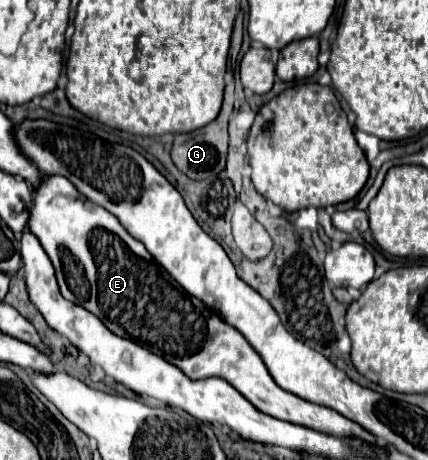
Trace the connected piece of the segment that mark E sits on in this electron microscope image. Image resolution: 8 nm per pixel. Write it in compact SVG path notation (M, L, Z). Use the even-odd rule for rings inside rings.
M43 176L41 184L33 188L27 228L39 238L53 262L63 298L93 312L113 334L129 338L153 354L163 356L191 380L209 376L227 380L251 400L257 410L273 418L337 438L361 436L361 440L373 440L373 444L377 444L371 432L339 412L279 388L261 356L239 330L225 324L219 314L207 308L199 298L187 294L113 214L87 200L65 176ZM67 254L71 254L71 258L67 258Z

